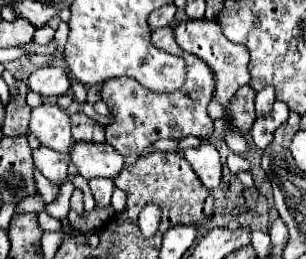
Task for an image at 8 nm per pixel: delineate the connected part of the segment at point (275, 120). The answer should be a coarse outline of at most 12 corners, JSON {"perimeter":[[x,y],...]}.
{"perimeter":[[276,101],[272,113],[256,119],[250,129],[260,149],[272,143],[272,133],[288,119],[288,107]]}

